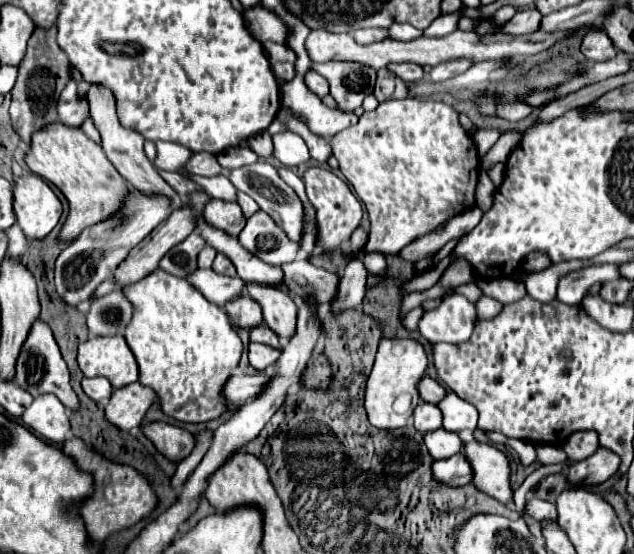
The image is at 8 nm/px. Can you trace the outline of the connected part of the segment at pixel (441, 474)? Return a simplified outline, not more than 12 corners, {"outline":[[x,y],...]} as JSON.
{"outline":[[453,455],[433,463],[433,475],[451,487],[473,481],[467,457]]}

